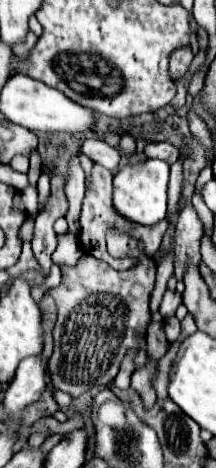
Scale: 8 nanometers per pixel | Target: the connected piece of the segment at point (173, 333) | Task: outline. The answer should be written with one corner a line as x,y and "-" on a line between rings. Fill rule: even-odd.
176,316
165,319
164,331
169,341
177,341
181,332
181,322

